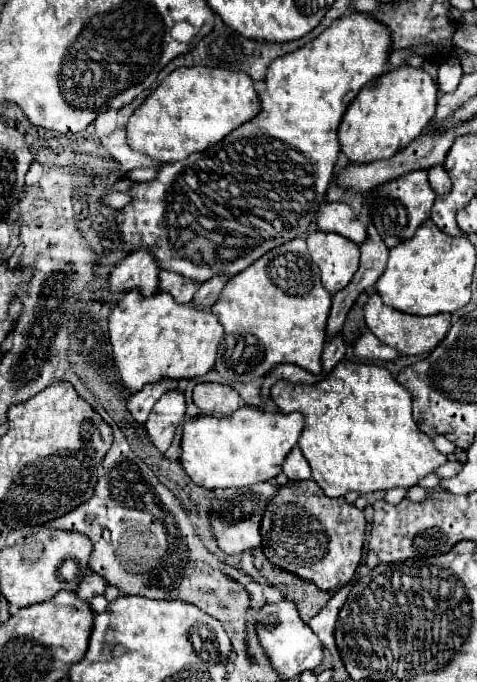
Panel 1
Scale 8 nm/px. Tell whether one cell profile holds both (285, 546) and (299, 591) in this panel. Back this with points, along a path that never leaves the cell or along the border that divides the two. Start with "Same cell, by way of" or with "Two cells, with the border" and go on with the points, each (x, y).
Two cells, with the border (260, 547), (267, 560), (277, 566), (277, 568), (290, 572), (293, 576), (301, 578), (301, 580), (312, 582), (323, 592), (332, 593)

